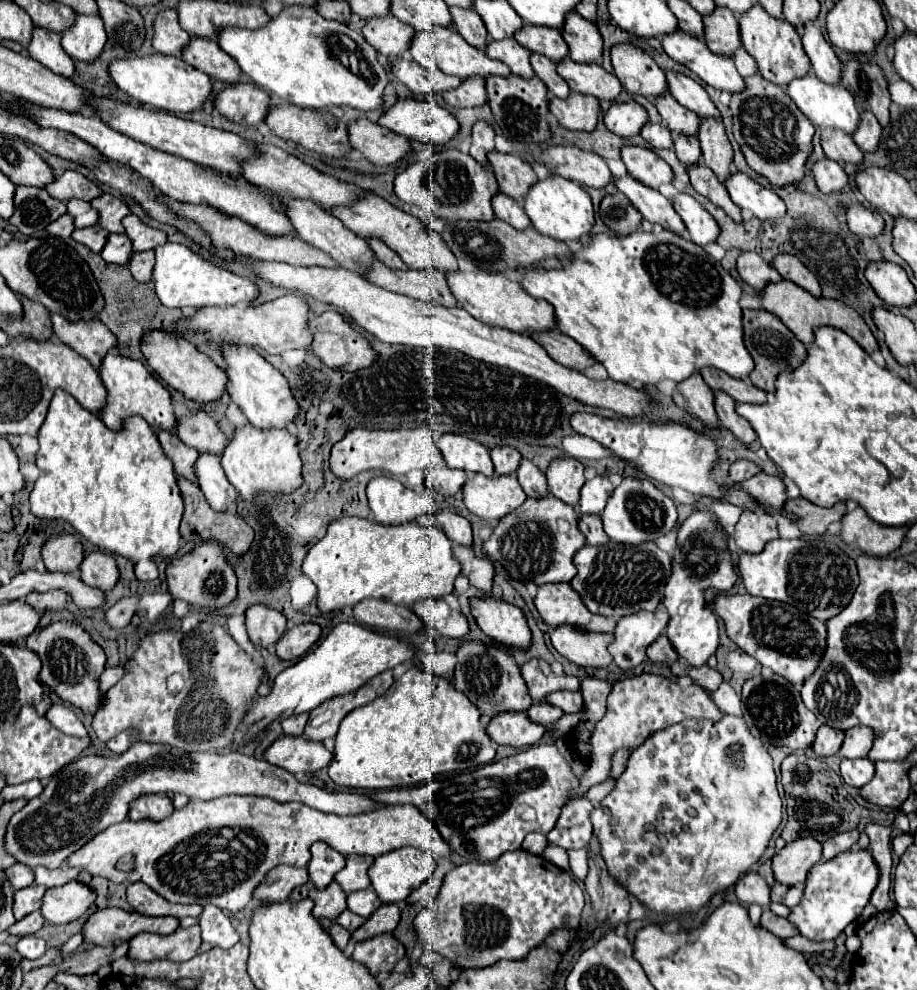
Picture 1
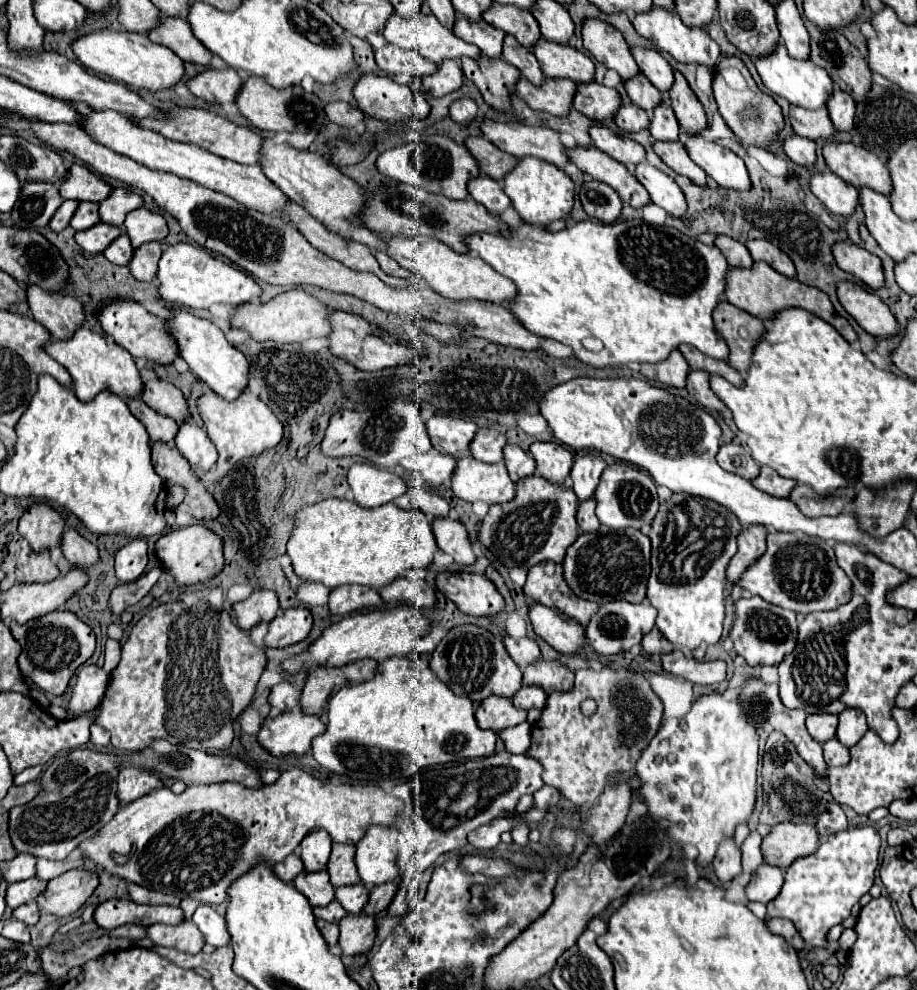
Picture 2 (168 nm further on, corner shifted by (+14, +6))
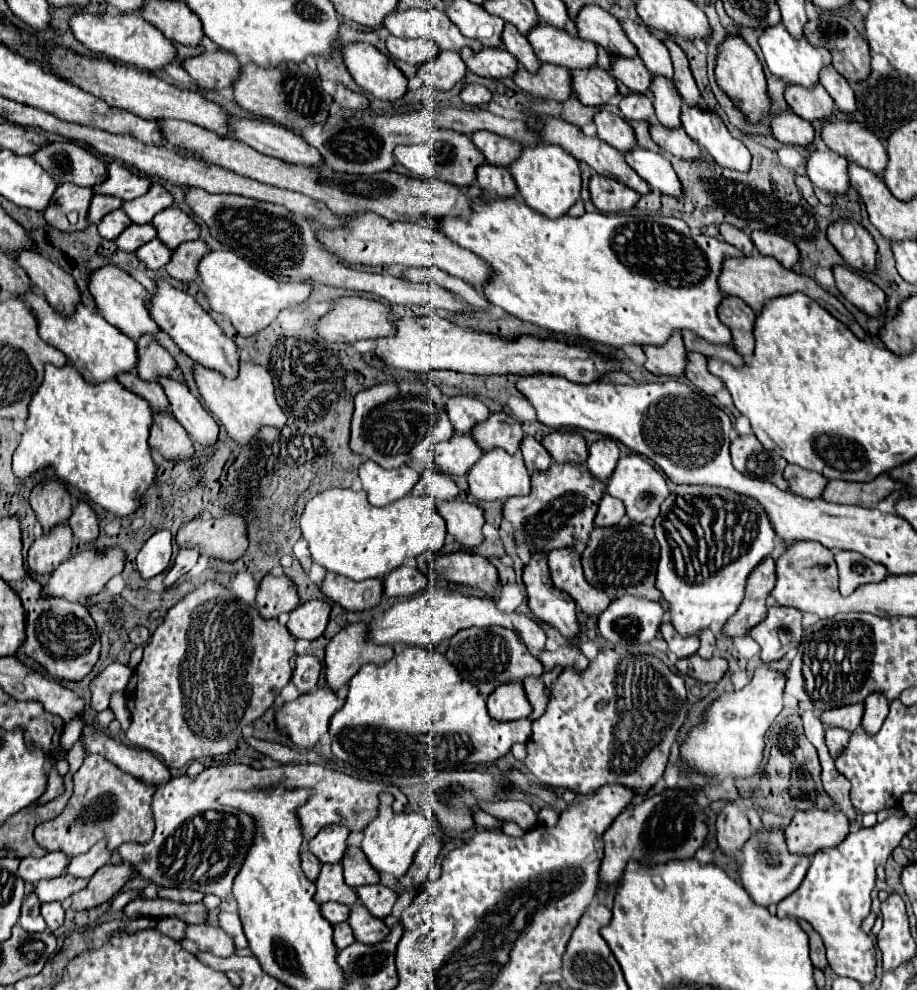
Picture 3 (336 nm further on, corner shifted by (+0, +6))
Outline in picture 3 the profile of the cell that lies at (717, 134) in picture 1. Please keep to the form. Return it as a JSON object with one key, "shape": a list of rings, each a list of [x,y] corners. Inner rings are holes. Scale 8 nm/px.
{"shape":[[[665,39],[665,45],[671,53],[671,59],[673,59],[673,67],[675,67],[675,87],[679,91],[679,95],[683,97],[683,101],[687,105],[695,105],[695,107],[701,107],[703,103],[703,97],[699,93],[699,87],[693,79],[693,73],[691,73],[691,67],[689,67],[689,61],[685,57],[685,53],[681,51],[681,47],[673,41],[673,39]]]}

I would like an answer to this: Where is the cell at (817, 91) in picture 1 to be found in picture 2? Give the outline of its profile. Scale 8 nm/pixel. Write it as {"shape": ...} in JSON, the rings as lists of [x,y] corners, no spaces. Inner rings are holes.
{"shape":[[[781,41],[777,43],[777,47],[763,57],[755,59],[755,67],[757,73],[761,75],[761,81],[765,83],[765,87],[769,91],[773,91],[775,95],[785,97],[791,105],[799,105],[805,109],[819,109],[827,105],[827,99],[833,93],[833,81],[831,77],[825,73],[825,69],[821,69],[819,65],[813,65],[813,61],[801,61],[801,59],[793,59],[785,45],[781,45]]]}

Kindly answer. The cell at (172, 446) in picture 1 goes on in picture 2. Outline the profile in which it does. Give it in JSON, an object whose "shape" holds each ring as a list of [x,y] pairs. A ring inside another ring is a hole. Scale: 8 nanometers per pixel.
{"shape":[[[131,397],[127,401],[131,413],[145,425],[149,437],[153,441],[165,441],[165,443],[173,443],[173,437],[177,435],[177,423],[167,417],[167,415],[161,415],[159,411],[151,409],[149,405],[145,405],[145,401],[141,401],[141,397]]]}

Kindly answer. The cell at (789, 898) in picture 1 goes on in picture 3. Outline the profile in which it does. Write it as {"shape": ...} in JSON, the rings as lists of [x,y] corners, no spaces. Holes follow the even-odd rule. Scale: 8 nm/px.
{"shape":[[[781,829],[775,831],[761,831],[761,833],[753,833],[751,839],[745,843],[743,847],[743,855],[741,855],[741,869],[739,869],[739,877],[743,881],[743,887],[747,889],[747,893],[751,895],[751,899],[757,905],[771,905],[771,903],[779,903],[783,901],[787,895],[791,895],[803,881],[805,873],[809,867],[809,857],[803,855],[791,855],[785,847],[785,837]]]}

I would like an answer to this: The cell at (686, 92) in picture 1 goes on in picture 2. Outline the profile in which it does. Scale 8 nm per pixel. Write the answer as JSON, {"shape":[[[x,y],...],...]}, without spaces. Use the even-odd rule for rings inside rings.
{"shape":[[[631,45],[631,53],[641,69],[641,73],[661,91],[669,91],[673,85],[673,69],[667,63],[667,59],[657,51],[657,49],[649,49],[649,47],[637,47]]]}

